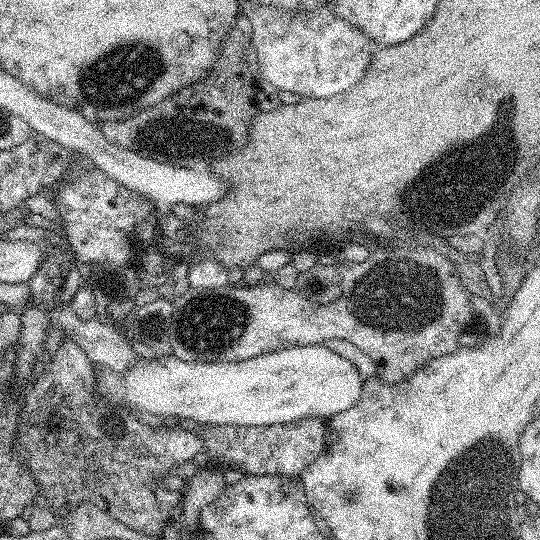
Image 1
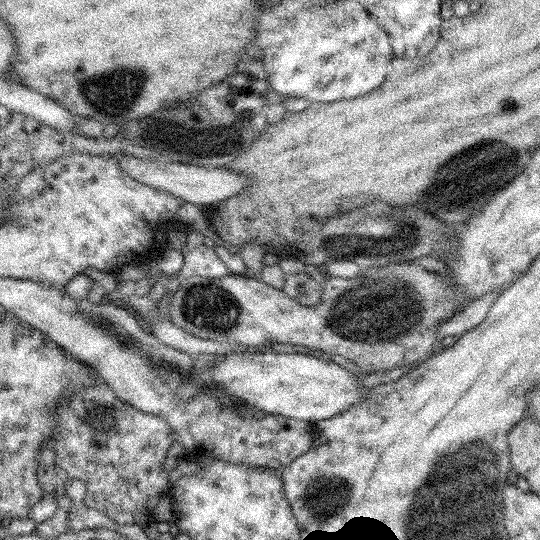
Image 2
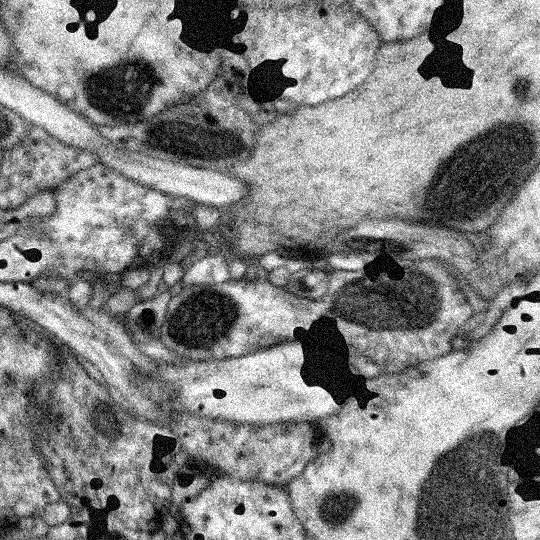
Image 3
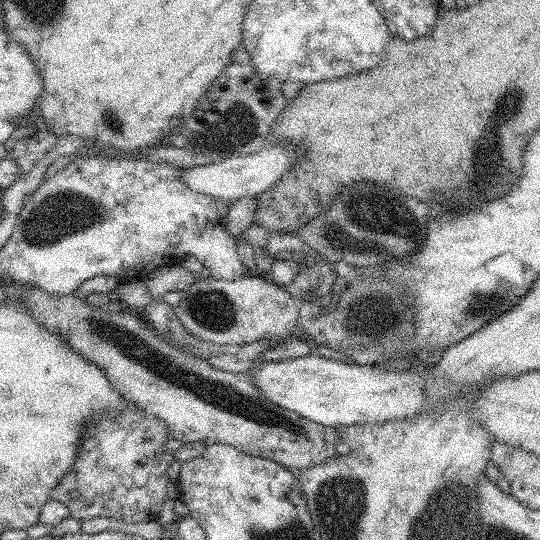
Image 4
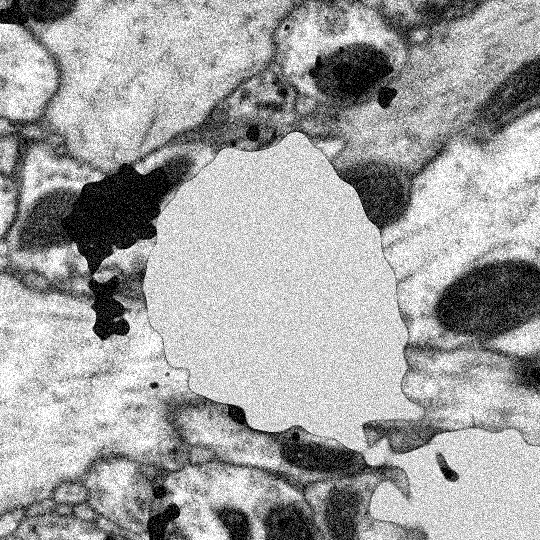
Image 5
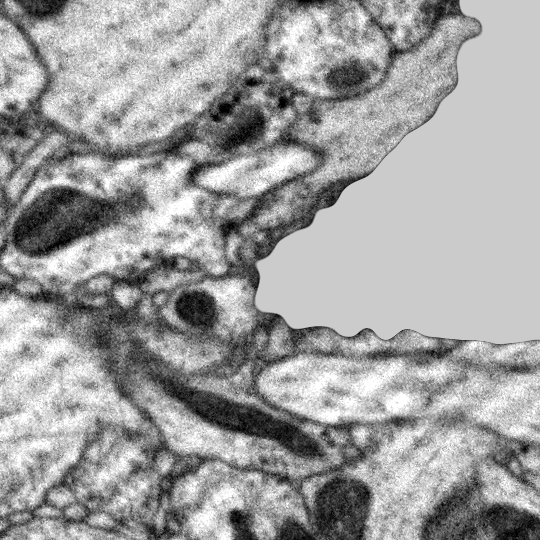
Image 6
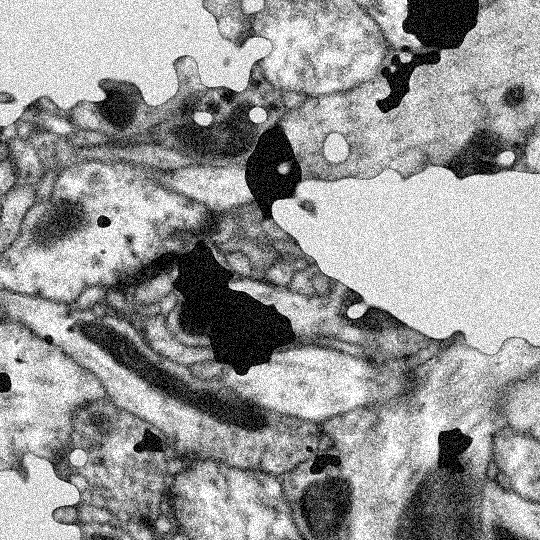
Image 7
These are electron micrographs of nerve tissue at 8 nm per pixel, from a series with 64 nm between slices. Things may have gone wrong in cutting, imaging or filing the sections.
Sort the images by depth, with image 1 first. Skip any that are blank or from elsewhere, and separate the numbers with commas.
1, 3, 2, 7, 4, 6, 5

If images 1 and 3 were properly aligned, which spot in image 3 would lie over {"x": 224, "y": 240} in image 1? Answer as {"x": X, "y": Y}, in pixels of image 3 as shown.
{"x": 229, "y": 238}

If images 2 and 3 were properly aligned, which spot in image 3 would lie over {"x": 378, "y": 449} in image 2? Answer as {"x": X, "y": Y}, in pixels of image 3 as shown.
{"x": 387, "y": 451}

